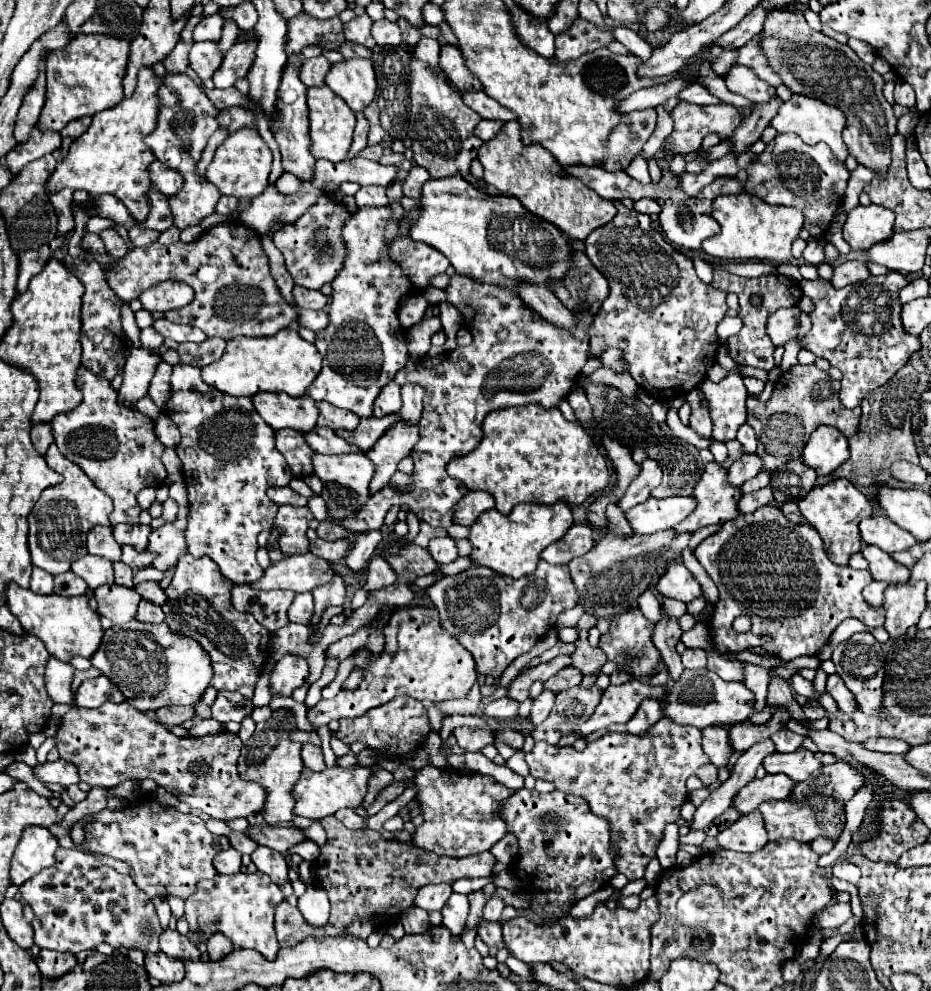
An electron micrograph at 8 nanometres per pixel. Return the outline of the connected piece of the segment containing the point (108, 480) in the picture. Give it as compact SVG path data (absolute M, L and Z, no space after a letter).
M83 366L77 372L77 386L83 392L83 402L67 414L57 414L51 420L51 430L55 436L55 444L61 450L61 454L75 462L89 478L91 482L103 490L107 496L111 496L115 510L111 512L111 524L137 524L141 506L137 504L137 492L147 486L161 486L167 478L167 472L161 464L161 454L165 446L157 440L153 430L153 420L141 414L137 408L127 408L117 402L117 392L111 388L111 384L103 378L97 378L93 372L85 370Z

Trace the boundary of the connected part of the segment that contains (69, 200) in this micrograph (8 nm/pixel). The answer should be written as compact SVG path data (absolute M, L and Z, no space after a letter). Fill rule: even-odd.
M61 190L57 194L51 194L51 204L57 210L57 236L67 236L73 232L73 192Z

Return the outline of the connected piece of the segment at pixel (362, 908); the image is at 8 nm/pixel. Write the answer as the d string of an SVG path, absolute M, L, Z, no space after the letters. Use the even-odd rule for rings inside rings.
M333 816L323 818L321 824L327 832L327 842L321 846L319 860L313 862L313 868L319 886L327 890L331 918L325 928L313 928L301 918L299 910L287 910L287 904L279 904L275 910L275 930L281 946L295 946L307 936L357 936L365 940L371 934L369 924L375 924L375 916L399 916L413 906L413 898L421 886L439 884L439 880L449 880L449 884L453 884L459 878L489 876L495 864L491 852L481 852L467 858L451 858L405 842L385 842L373 830L349 830Z

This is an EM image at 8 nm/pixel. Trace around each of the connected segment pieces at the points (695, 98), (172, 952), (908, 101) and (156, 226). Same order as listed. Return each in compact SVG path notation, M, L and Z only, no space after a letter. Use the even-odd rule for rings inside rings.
M689 84L685 86L685 90L681 90L681 94L677 96L679 100L685 100L685 102L691 102L691 104L699 104L699 106L705 106L705 104L717 104L719 98L711 96L709 90L701 84Z
M165 930L161 934L161 950L169 956L169 958L177 958L177 960L199 960L201 952L197 946L193 946L187 936L181 936L175 930Z
M895 80L895 102L905 106L905 108L913 108L915 106L915 92L907 82Z
M155 188L149 190L149 200L151 200L151 212L149 218L145 222L139 222L139 226L145 228L153 228L153 230L167 230L173 226L173 218L171 218L171 210L167 204L167 196L159 194Z

